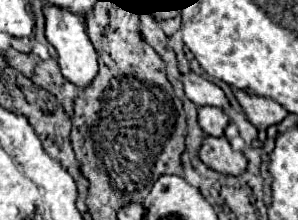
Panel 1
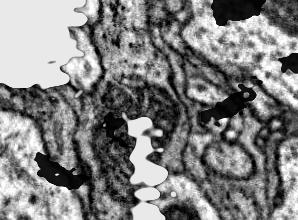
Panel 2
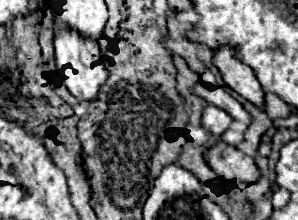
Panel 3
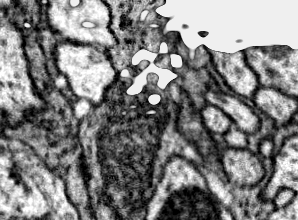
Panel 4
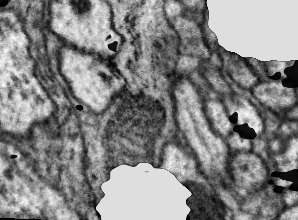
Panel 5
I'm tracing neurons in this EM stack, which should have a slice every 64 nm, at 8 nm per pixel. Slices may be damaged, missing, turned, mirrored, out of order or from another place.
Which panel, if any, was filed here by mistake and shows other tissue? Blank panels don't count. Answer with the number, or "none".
none

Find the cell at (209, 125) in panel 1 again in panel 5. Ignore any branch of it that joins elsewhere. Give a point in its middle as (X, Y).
(221, 123)

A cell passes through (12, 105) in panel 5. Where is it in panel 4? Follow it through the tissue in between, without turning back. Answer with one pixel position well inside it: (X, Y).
(2, 79)

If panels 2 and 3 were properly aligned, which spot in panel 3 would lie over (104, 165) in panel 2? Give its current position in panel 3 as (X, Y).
(104, 163)

